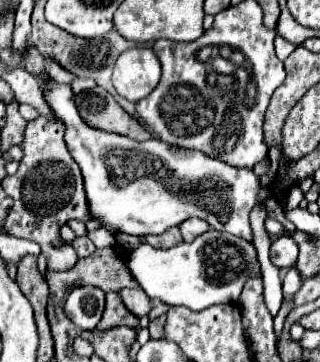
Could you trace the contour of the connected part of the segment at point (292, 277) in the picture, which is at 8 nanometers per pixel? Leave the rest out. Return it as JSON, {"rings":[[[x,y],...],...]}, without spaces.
{"rings":[[[291,267],[285,277],[283,277],[283,305],[275,317],[275,335],[277,335],[277,343],[281,341],[281,335],[283,335],[283,323],[287,319],[287,315],[291,313],[291,309],[295,307],[293,303],[293,297],[297,293],[297,289],[301,287],[301,277],[299,277],[299,271],[295,267]]]}

